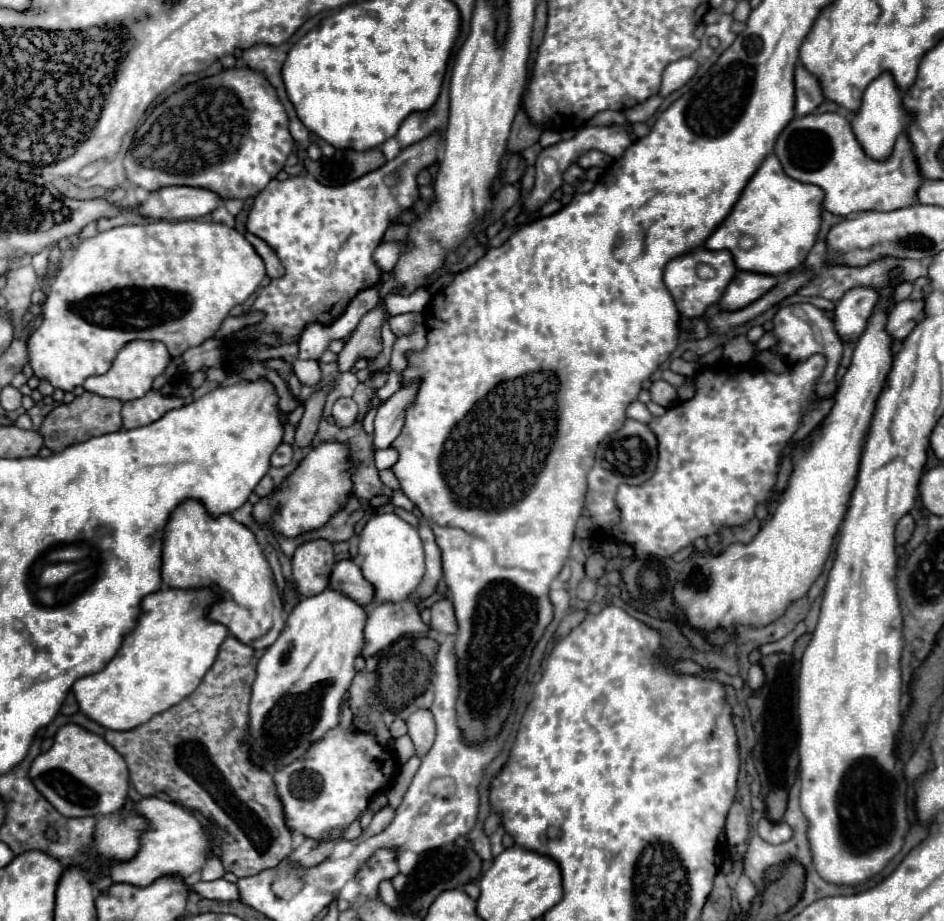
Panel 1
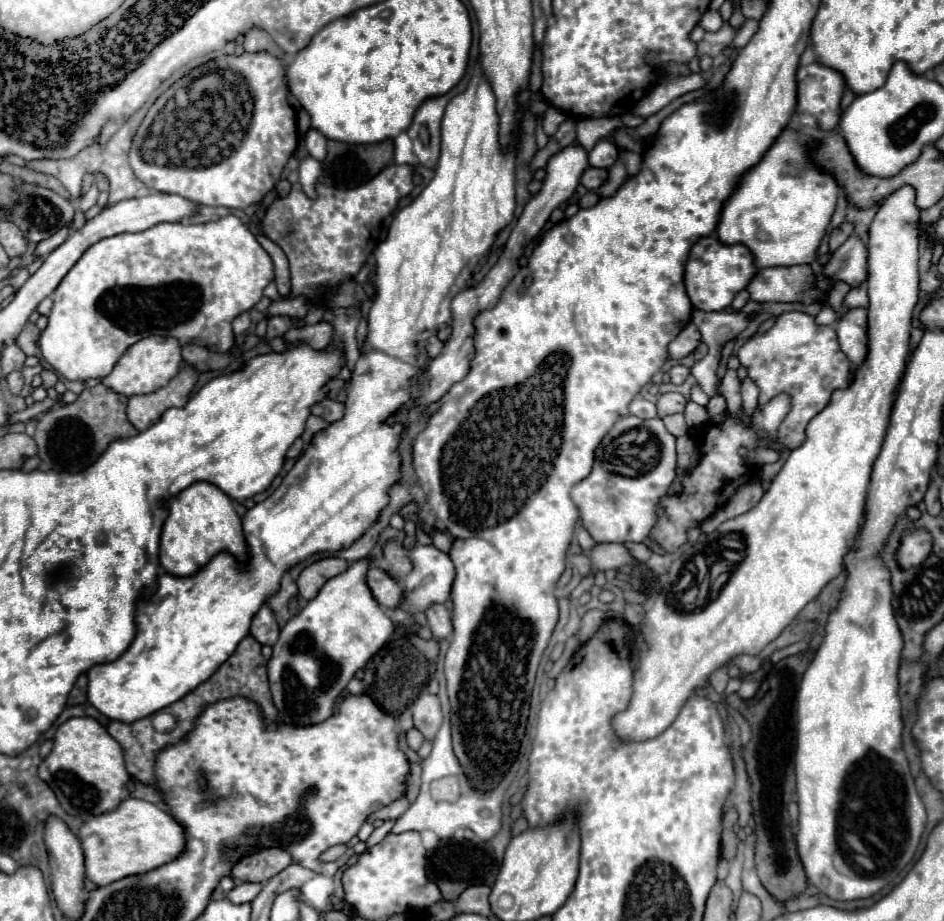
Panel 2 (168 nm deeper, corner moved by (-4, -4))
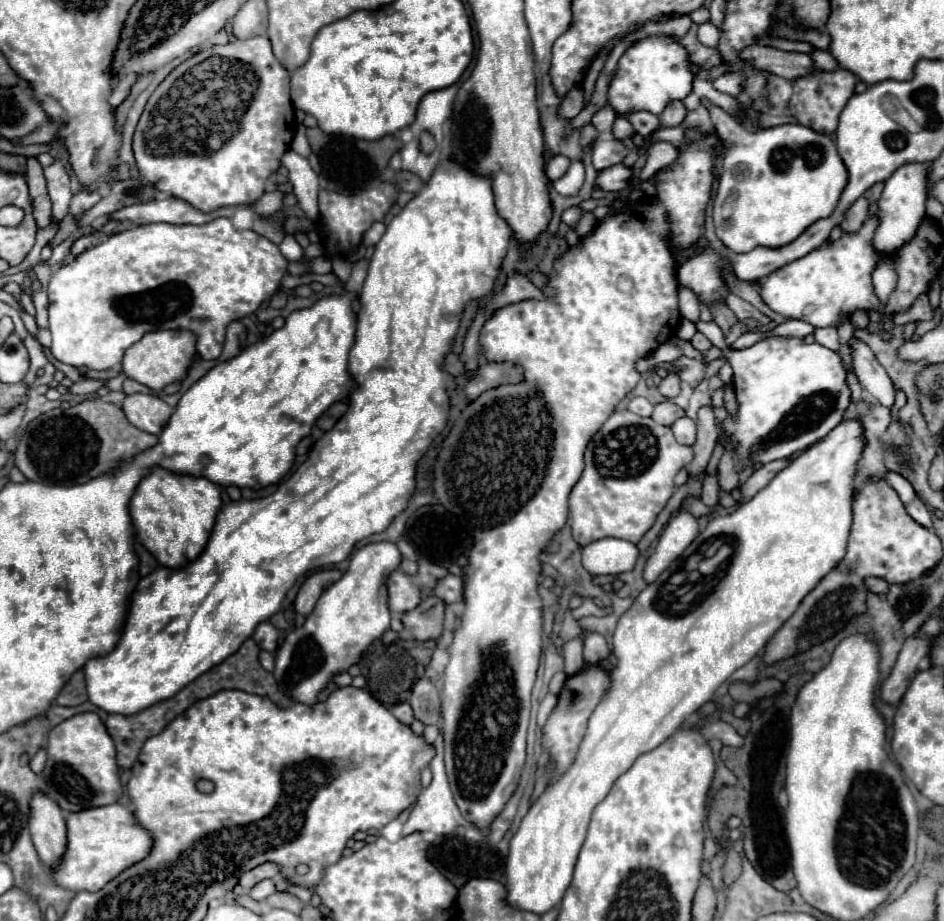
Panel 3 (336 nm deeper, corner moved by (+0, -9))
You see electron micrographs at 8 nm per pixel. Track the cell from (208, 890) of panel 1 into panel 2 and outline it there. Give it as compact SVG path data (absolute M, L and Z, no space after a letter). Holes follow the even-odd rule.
M257 882L257 884L241 884L241 886L235 886L227 898L233 902L233 904L243 904L243 902L251 902L259 892L263 890L263 884Z

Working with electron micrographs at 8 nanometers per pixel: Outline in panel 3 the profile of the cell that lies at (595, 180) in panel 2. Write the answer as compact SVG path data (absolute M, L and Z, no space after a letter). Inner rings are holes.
M613 165L609 169L603 169L597 175L597 187L601 191L623 191L629 187L631 169L625 165Z

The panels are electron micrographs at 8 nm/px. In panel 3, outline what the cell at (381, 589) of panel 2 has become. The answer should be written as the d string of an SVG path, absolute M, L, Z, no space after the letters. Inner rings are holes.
M397 569L387 577L387 597L391 613L405 613L419 605L421 591L417 585L413 585L409 575Z

